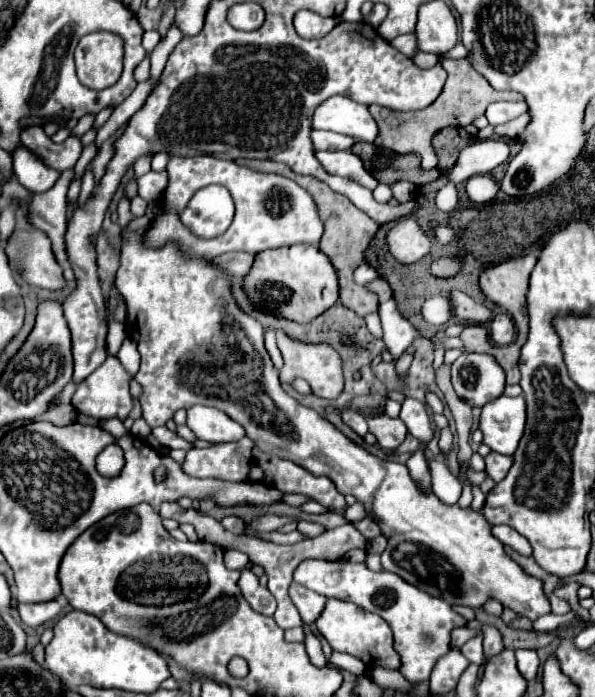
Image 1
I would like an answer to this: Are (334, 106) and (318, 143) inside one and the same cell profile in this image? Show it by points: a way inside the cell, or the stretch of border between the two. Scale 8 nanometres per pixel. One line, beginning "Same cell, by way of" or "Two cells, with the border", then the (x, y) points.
Two cells, with the border (312, 130), (332, 131), (333, 133), (340, 133), (341, 135), (348, 135), (349, 137), (355, 138), (356, 140)

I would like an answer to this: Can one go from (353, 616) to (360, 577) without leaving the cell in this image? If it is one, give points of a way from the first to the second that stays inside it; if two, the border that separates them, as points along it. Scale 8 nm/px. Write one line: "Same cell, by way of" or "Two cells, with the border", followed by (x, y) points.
Two cells, with the border (328, 598), (350, 601), (362, 607), (365, 611), (380, 615), (391, 628), (395, 651), (399, 652), (402, 659), (400, 670)

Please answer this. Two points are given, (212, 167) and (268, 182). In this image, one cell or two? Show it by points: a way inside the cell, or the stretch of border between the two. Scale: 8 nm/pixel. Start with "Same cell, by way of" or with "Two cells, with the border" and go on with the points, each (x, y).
Same cell, by way of (222, 176)

